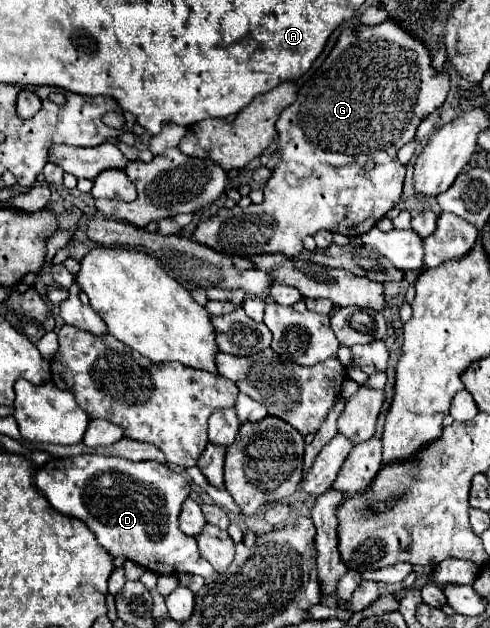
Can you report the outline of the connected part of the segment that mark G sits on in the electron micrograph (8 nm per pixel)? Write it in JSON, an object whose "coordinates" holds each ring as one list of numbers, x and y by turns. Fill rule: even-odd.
{"coordinates":[[384,21,376,27,362,23,346,27,318,71,300,87,296,101,276,121,282,159,264,187,264,201,246,209,238,205,220,209,210,219,200,221,190,239,230,257,260,253,296,255,302,251,302,239,320,229,346,237,360,237,370,231,400,201,406,167,396,155,398,149,414,139,422,119,436,111,450,91,448,75,434,71,430,61,430,51,394,21]]}

